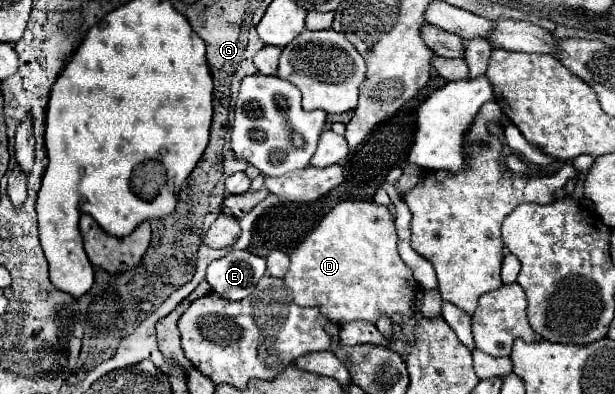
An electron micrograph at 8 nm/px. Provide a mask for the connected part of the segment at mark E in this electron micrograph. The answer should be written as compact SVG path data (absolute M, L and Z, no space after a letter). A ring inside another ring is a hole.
M232 249L222 259L216 259L206 269L206 281L218 295L240 301L250 295L260 277L266 275L266 259L250 251Z

